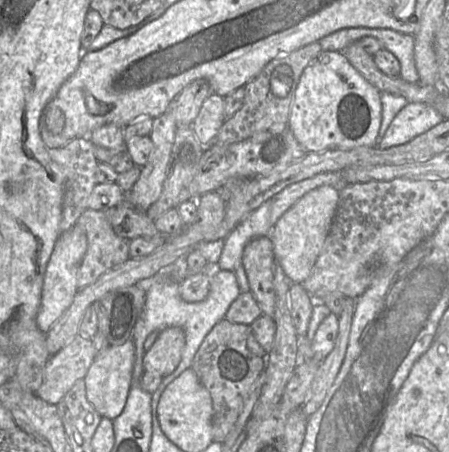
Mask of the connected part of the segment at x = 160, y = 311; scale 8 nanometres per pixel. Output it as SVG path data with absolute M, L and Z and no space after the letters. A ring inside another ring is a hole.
M183 256L172 265L163 268L150 281L145 283L145 306L143 312L138 316L132 331L131 340L135 345L135 362L131 384L140 380L145 372L143 369L144 342L151 333L160 332L167 327L173 326L180 327L185 332L186 343L181 361L171 374L163 378L164 382L155 390L152 409L157 409L160 396L165 388L183 371L191 368L193 359L203 340L212 328L225 318L228 308L241 293L235 273L230 270L217 269L211 274L208 296L200 302L186 302L180 297L179 287L181 282L186 278L185 276L188 271L186 256Z

